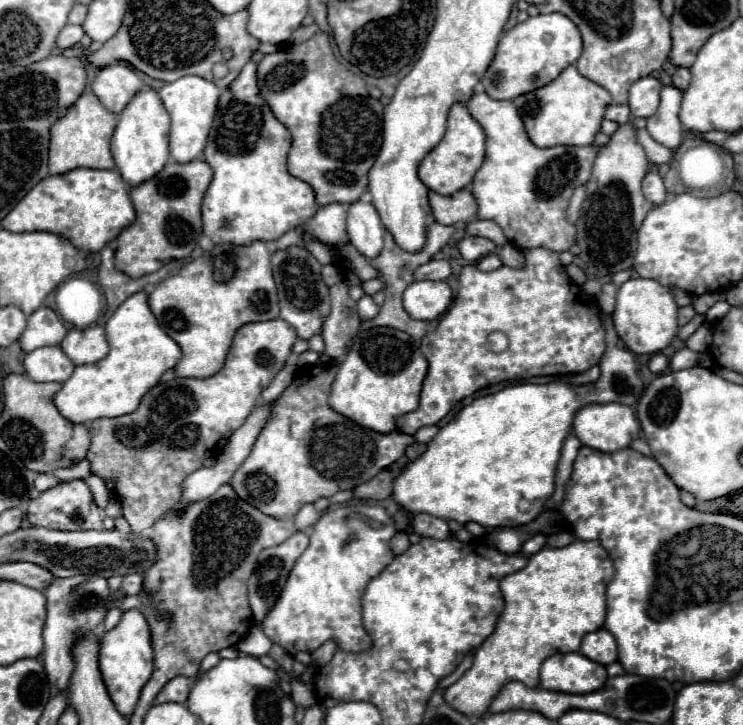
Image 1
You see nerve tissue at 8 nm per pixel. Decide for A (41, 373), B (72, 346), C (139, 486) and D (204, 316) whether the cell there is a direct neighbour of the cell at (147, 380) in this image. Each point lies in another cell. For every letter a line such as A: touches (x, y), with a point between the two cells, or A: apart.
A: touches (70, 374)
B: touches (107, 349)
C: touches (127, 413)
D: touches (163, 329)

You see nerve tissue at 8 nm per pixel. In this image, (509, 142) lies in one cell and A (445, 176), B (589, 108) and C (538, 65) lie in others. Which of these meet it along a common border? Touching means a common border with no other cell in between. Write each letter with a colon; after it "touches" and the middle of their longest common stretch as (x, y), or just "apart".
A: touches (484, 142)
B: touches (537, 145)
C: touches (494, 98)

